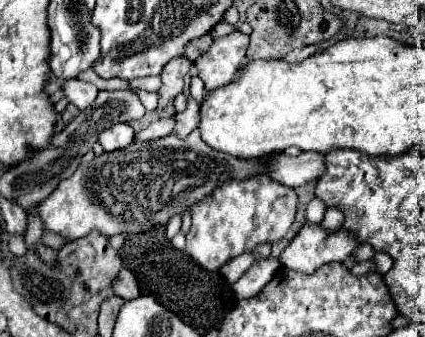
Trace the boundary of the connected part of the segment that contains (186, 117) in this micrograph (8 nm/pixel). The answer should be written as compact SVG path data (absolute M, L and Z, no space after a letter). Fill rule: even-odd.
M184 89L184 95L186 95L186 111L176 115L176 125L174 125L174 133L182 137L186 137L198 125L198 101L192 99L188 89Z

